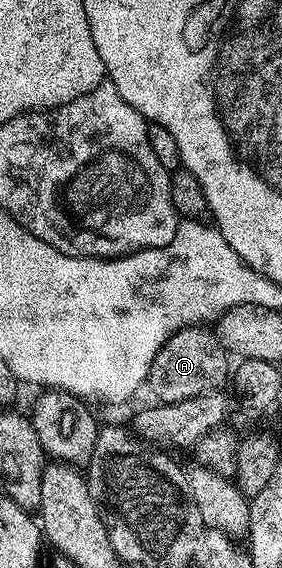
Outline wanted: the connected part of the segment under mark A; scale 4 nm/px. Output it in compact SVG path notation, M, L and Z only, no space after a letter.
M190 325L187 329L181 329L172 334L164 343L164 347L158 349L153 363L151 363L148 389L155 393L159 402L183 401L199 397L205 393L216 393L223 388L222 384L227 384L228 378L232 373L232 361L228 356L226 348L218 341L217 332L201 325Z

